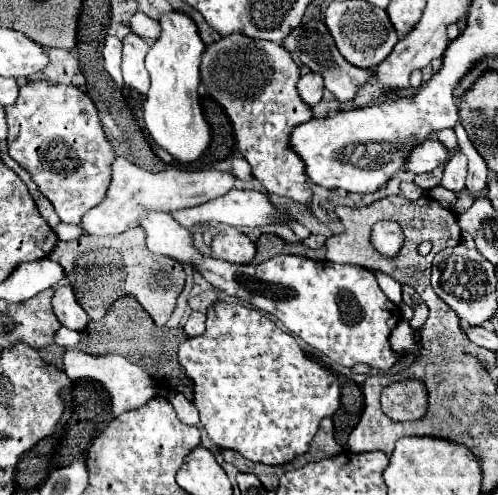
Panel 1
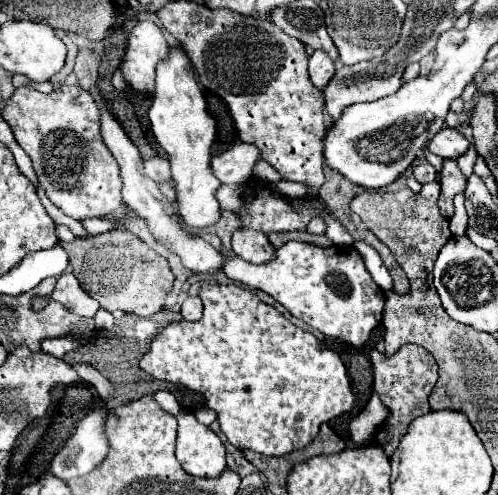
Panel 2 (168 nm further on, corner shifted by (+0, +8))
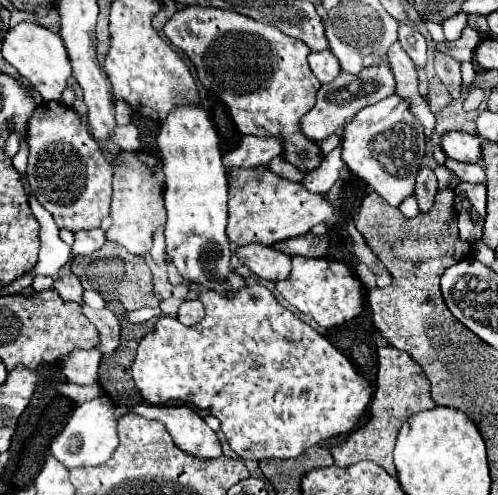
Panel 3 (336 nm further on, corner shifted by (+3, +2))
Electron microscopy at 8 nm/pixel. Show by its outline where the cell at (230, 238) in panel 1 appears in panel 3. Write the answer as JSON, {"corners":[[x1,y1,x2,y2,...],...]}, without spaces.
{"corners":[[248,244,236,250,242,264,246,264,256,276,278,282,282,278,288,278,290,274,290,256,284,252,278,252,274,248,266,248,260,244]]}

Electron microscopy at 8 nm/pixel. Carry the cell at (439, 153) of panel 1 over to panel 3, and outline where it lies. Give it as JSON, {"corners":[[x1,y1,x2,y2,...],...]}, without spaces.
{"corners":[[448,132,442,136,440,146,446,156,460,162,480,162,482,160,482,140,476,134,466,132]]}

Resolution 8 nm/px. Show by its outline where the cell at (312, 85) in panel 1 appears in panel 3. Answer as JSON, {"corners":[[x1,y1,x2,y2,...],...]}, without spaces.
{"corners":[[330,50,312,52,312,54,308,56,308,62,310,62,310,70,314,72,314,76,316,76,322,84,332,82,332,80,340,74,338,60,332,56]]}

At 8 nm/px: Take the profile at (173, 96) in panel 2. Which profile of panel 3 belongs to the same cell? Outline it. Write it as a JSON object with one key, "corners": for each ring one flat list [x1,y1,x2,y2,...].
{"corners":[[180,106,168,114,156,140,166,176,166,252,172,264,190,284,218,290,226,296,236,294,246,280,230,268,232,246,226,236,228,178,222,166,220,138,214,124,204,108]]}

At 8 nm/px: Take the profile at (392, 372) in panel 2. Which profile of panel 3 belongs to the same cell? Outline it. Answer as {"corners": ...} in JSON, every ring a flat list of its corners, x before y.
{"corners":[[394,346,378,348,378,378,376,378,376,394,370,406,370,420,366,426,358,428,354,434,350,434,342,444,334,446,330,452,334,456,334,464,346,468,350,464,370,460,378,466,382,466,386,472,396,478,396,466,392,462,392,450,396,442,396,434,412,414,420,410,430,410,434,408,434,400,430,398,430,382,424,376,422,368,402,350]]}

